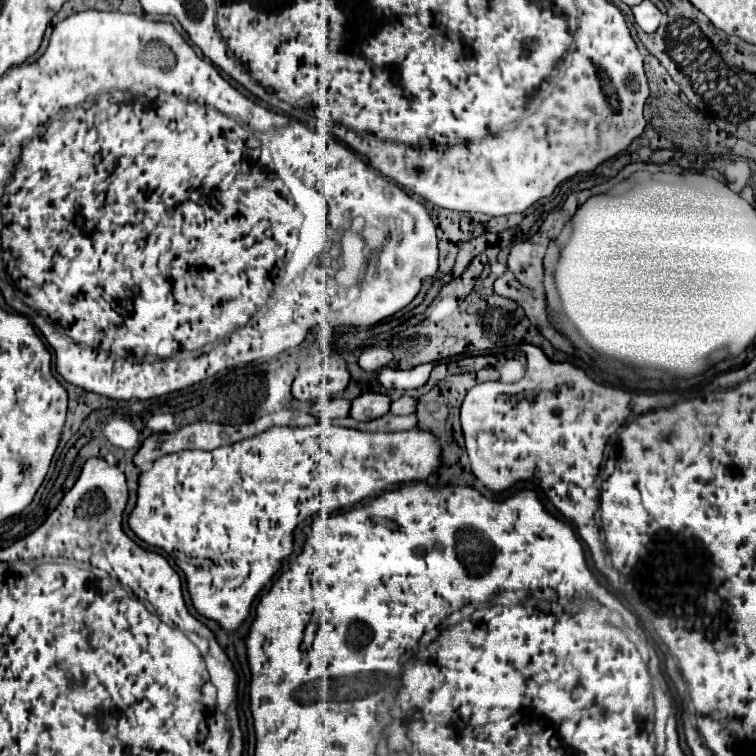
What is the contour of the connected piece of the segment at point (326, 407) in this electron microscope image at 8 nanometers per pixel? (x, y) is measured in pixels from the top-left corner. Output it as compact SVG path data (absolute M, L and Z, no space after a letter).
M329 398L329 400L317 400L311 406L311 414L317 416L319 420L335 420L335 418L345 418L349 414L351 404L343 398Z

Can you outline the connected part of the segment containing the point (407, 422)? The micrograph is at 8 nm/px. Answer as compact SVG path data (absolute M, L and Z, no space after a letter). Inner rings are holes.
M391 412L375 420L375 432L403 432L415 428L417 418L415 414L409 416L393 416Z

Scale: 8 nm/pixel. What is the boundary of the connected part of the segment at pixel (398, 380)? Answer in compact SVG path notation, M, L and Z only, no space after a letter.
M421 364L411 370L391 370L385 368L379 372L379 382L385 388L397 388L397 390L411 390L419 388L429 380L429 374L435 364Z

